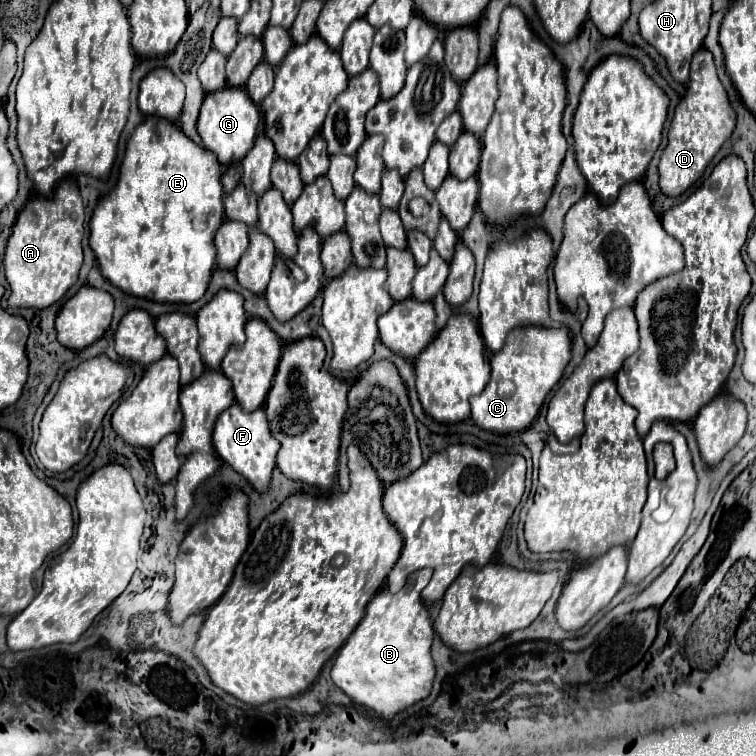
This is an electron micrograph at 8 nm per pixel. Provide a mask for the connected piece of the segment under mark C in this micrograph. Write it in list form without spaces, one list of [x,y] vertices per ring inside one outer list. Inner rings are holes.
[[[516,328],[510,332],[508,342],[502,350],[498,350],[492,360],[492,376],[486,384],[484,392],[470,400],[472,416],[470,420],[488,432],[510,434],[526,430],[546,398],[546,394],[554,388],[554,384],[562,378],[566,364],[570,362],[570,338],[568,328]]]

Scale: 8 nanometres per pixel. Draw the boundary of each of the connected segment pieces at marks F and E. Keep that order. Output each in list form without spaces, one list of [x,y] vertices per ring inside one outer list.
[[[232,404],[216,420],[214,428],[214,446],[218,456],[230,464],[240,476],[244,476],[256,492],[268,492],[272,470],[276,468],[276,454],[280,450],[278,440],[270,434],[268,420],[262,408],[254,412],[244,412],[238,404]]]
[[[146,116],[130,136],[116,188],[99,200],[90,220],[90,248],[96,254],[102,276],[126,294],[154,302],[190,304],[200,300],[216,262],[214,232],[224,222],[222,196],[218,160],[194,144],[176,124]]]

